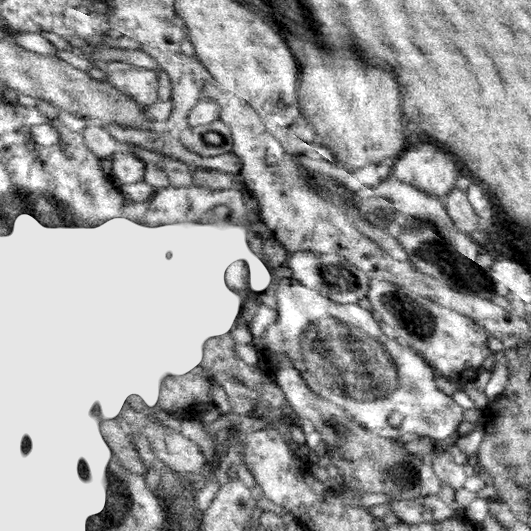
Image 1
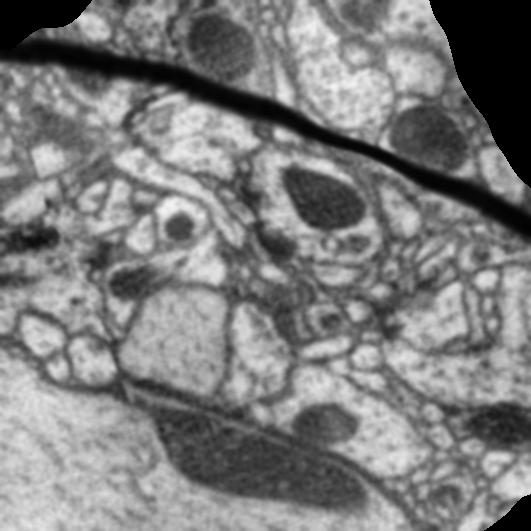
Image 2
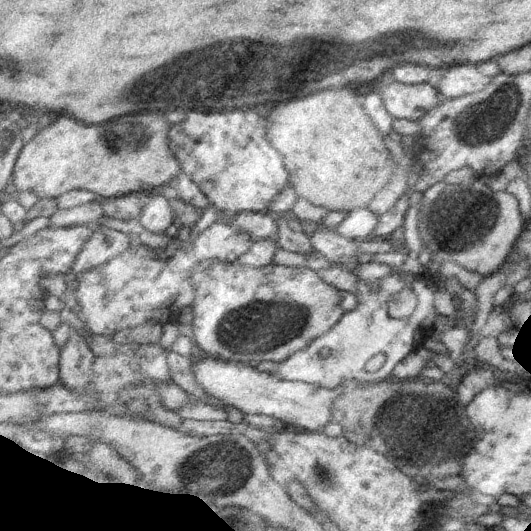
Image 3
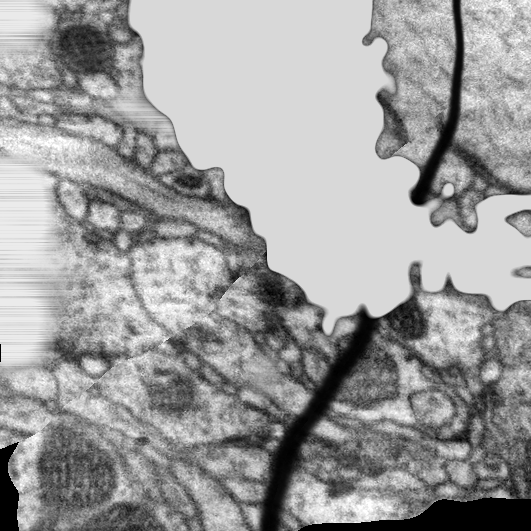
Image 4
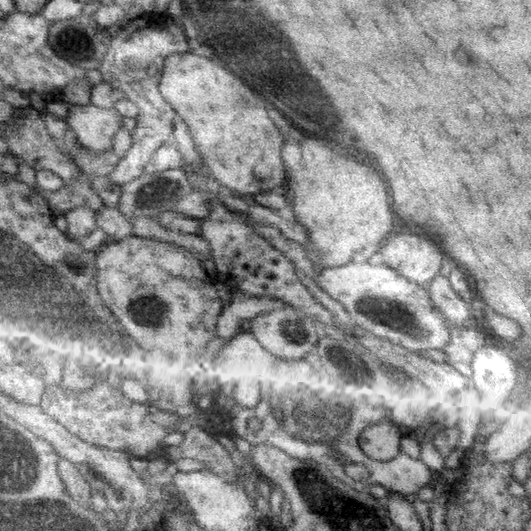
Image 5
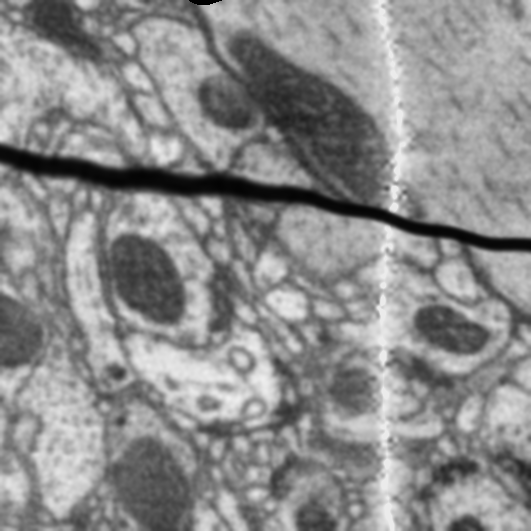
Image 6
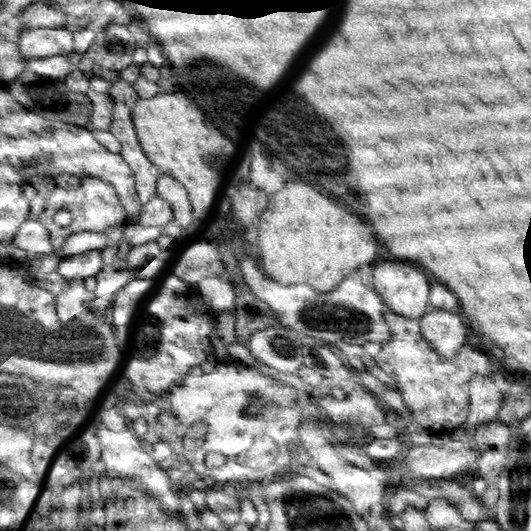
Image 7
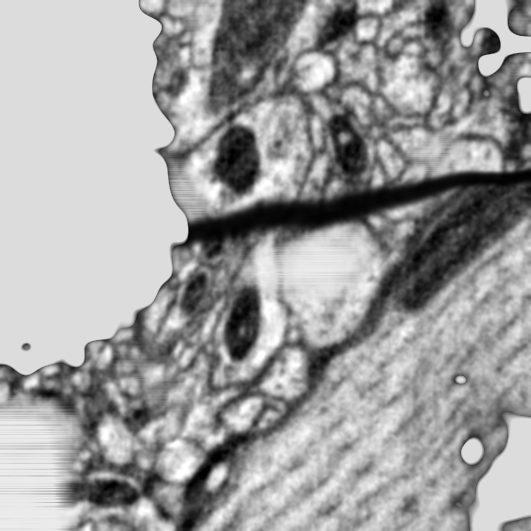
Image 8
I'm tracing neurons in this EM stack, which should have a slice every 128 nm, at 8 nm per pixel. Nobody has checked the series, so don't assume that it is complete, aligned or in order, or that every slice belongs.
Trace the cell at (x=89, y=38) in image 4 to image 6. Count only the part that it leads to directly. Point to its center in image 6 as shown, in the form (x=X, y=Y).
(x=55, y=17)

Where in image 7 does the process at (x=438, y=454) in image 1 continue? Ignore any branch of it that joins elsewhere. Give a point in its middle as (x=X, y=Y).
(x=365, y=490)

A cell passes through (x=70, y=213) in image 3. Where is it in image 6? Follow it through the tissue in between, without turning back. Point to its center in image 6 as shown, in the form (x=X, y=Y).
(x=154, y=114)

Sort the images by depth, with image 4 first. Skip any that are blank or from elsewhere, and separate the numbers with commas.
4, 1, 5, 8, 7, 2, 6, 3

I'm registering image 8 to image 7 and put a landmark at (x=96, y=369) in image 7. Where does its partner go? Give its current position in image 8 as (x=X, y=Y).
(x=217, y=79)

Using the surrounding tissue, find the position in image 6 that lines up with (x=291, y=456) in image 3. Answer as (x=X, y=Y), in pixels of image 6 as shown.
(x=56, y=385)

